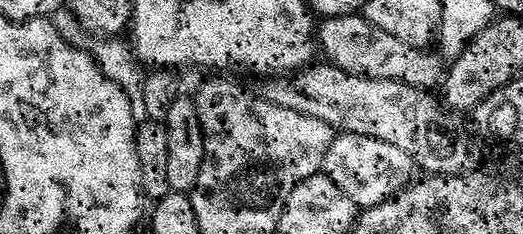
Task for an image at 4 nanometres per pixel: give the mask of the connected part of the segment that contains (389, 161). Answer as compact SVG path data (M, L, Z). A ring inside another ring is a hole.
M342 132L335 137L326 156L322 159L321 171L359 209L374 208L383 200L393 197L403 186L411 183L410 171L415 171L414 159L400 146L392 146L392 142L380 142L380 138L372 138L368 134L352 134ZM402 184L402 185L401 185Z

